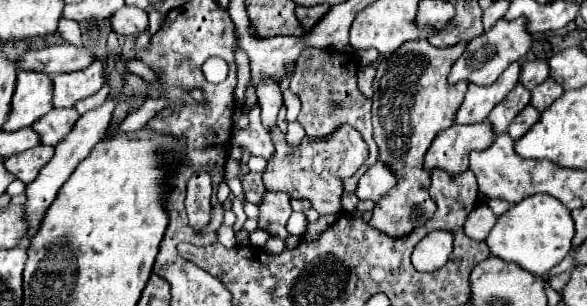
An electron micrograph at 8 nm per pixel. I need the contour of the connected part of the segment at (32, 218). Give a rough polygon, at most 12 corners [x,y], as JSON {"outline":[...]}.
{"outline":[[115,104],[83,114],[39,178],[27,184],[27,216],[37,232],[55,200],[91,148],[103,140]]}

